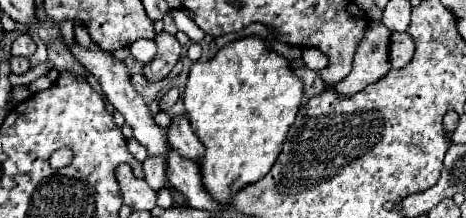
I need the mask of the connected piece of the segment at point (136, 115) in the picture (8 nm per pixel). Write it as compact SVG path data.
M79 42L71 44L71 46L69 46L69 52L77 58L77 62L79 62L81 66L85 66L85 68L99 80L99 84L101 84L105 96L107 96L109 102L115 106L115 110L119 110L119 112L125 116L125 122L133 128L135 138L147 148L149 156L155 156L155 154L167 156L169 150L171 150L169 144L167 144L167 132L161 130L161 128L155 124L155 120L149 116L147 104L143 102L143 98L135 92L135 88L133 88L133 84L131 84L131 76L129 76L129 72L127 72L127 66L125 66L121 60L113 58L113 54L109 54L109 52L105 52L105 50L87 50L87 48L83 48Z

